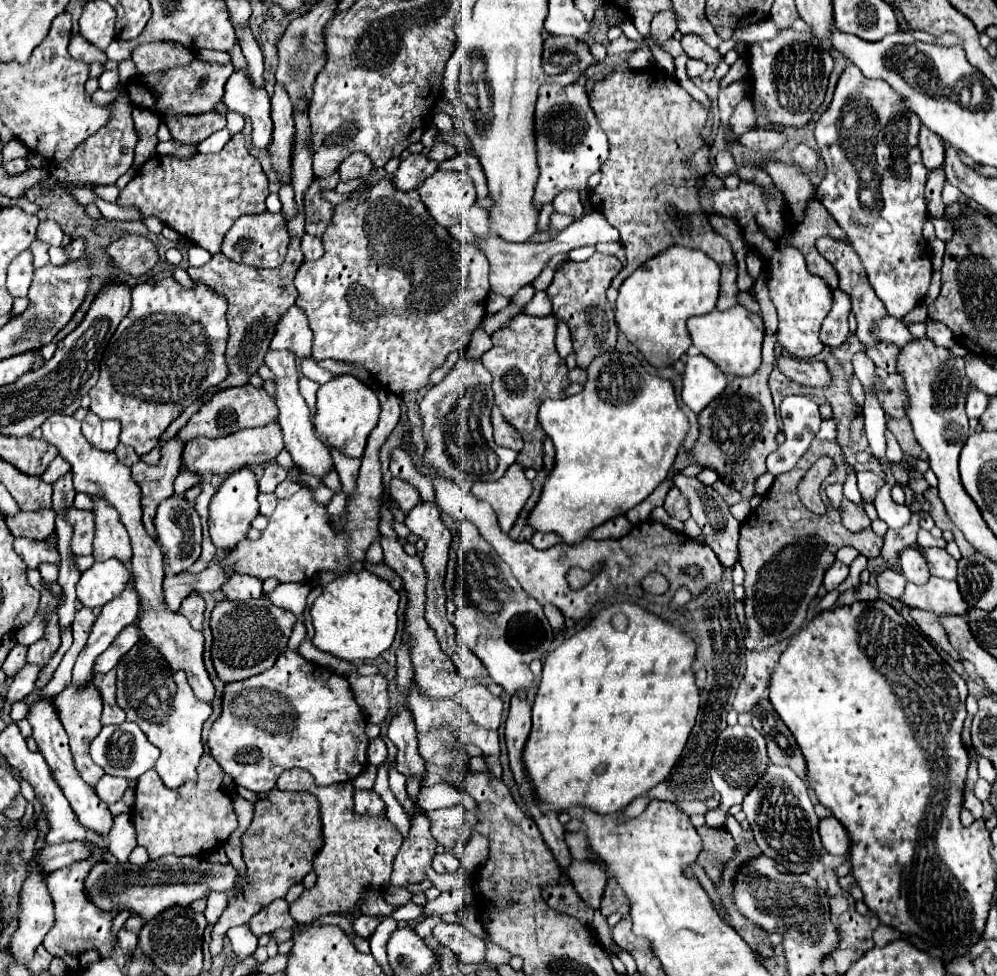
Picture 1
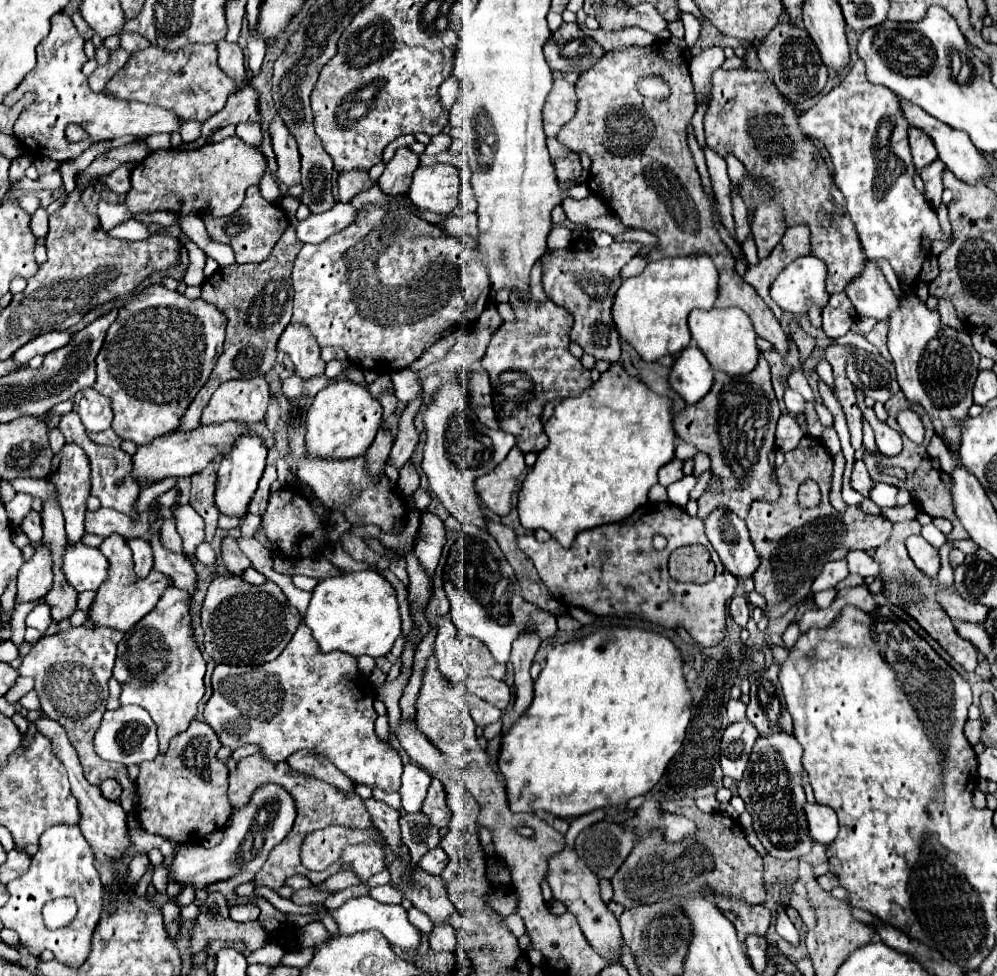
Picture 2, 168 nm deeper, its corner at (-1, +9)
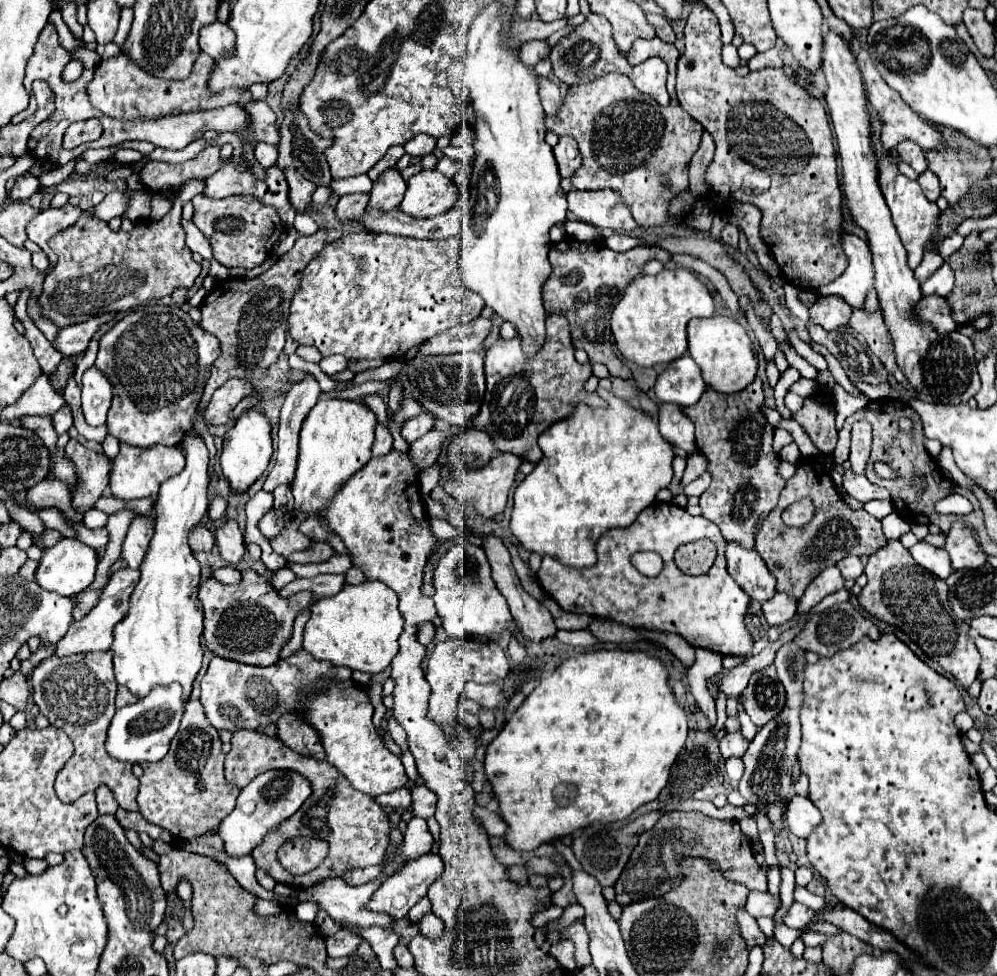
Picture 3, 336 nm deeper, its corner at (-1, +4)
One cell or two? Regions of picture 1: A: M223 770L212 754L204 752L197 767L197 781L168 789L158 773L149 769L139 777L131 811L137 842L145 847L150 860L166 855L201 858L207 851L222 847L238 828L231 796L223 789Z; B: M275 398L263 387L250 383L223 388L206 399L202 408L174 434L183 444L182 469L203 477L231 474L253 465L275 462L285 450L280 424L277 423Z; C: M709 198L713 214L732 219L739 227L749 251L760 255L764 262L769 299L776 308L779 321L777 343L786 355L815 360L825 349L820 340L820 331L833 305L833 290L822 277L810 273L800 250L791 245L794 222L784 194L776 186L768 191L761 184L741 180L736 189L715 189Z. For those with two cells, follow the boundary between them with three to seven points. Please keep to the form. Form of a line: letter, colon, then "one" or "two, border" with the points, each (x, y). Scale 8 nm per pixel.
A: one
B: two, border (276, 421), (262, 426), (240, 428), (216, 438), (200, 436), (183, 444)
C: one

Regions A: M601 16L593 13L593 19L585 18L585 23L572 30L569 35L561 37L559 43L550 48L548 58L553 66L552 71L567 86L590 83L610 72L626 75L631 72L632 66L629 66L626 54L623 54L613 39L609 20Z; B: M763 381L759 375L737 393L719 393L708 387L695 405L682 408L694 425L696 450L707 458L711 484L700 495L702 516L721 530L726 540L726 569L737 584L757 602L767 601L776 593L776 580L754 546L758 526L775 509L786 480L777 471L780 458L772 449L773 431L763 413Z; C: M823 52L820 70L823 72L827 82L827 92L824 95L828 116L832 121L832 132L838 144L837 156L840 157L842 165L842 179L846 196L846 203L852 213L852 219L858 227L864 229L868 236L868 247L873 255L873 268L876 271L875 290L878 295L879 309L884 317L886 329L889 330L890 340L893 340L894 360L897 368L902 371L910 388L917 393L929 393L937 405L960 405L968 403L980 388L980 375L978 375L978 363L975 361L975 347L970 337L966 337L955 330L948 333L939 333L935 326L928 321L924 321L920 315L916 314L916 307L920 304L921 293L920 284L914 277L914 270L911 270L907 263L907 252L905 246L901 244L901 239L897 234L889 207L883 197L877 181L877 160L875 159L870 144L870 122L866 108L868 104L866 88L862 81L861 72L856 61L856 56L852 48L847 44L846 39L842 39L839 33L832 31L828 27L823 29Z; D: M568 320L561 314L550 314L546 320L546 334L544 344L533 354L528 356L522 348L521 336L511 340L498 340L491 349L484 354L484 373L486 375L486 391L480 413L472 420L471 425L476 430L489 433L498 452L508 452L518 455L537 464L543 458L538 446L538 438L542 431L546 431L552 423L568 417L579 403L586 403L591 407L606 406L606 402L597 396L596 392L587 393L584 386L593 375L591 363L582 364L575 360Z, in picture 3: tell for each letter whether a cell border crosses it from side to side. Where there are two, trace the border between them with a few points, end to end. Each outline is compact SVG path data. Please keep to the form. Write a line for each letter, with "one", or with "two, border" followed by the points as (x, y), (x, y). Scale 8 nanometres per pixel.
A: one
B: two, border (726, 542), (728, 540), (735, 540), (747, 547), (754, 546)
C: one
D: one

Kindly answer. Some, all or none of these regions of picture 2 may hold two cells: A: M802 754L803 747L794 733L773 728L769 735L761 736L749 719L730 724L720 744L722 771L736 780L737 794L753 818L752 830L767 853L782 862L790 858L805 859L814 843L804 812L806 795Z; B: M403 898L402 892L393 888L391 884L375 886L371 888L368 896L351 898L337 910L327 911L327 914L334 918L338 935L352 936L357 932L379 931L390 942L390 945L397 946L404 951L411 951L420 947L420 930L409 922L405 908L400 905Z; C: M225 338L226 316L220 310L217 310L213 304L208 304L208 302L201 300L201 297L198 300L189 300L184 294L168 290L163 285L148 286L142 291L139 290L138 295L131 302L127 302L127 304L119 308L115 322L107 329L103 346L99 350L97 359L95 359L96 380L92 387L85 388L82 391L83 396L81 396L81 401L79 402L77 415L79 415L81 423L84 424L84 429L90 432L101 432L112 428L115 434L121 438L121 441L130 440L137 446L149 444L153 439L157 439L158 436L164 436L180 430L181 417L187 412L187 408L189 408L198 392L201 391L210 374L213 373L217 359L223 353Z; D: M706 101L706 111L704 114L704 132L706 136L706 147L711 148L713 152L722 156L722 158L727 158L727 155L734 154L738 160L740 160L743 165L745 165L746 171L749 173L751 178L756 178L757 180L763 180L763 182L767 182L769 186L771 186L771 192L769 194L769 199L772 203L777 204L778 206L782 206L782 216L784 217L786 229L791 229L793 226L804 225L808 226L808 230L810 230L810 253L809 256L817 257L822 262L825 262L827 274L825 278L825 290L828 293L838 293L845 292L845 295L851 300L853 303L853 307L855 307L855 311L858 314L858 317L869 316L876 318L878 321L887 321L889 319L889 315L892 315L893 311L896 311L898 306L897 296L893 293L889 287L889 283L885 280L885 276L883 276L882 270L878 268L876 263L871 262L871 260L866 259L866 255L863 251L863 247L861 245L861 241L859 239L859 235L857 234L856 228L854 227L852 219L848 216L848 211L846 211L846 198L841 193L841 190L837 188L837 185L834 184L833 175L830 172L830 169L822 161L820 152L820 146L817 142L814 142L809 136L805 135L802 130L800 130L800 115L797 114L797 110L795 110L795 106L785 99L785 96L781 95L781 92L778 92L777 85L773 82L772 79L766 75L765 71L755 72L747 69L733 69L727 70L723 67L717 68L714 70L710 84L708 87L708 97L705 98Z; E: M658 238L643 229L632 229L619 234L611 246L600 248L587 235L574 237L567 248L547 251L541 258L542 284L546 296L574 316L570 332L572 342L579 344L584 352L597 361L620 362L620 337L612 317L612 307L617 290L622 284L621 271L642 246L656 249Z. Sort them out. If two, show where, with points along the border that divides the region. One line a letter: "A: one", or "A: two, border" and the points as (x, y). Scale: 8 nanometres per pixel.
A: two, border (759, 734), (752, 745), (740, 780), (736, 783)
B: two, border (369, 895), (382, 903), (397, 903), (399, 905)
C: two, border (92, 386), (109, 398), (109, 404), (113, 412), (111, 427)
D: two, border (866, 259), (863, 269), (845, 285), (844, 290)
E: two, border (615, 240), (631, 240), (642, 245)

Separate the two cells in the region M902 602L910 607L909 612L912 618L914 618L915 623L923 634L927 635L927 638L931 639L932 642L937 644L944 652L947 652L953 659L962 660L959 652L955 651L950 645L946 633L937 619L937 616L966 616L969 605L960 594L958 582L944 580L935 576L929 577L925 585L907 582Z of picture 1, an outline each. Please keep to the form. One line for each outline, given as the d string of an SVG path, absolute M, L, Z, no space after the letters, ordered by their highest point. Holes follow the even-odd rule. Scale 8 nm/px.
M935 576L929 577L925 585L907 582L902 602L936 616L966 616L969 608L960 594L958 582Z
M910 608L909 612L919 629L921 629L923 634L927 635L927 638L931 639L932 642L937 644L944 652L947 652L953 659L962 660L959 652L955 651L950 645L936 614L917 608Z

